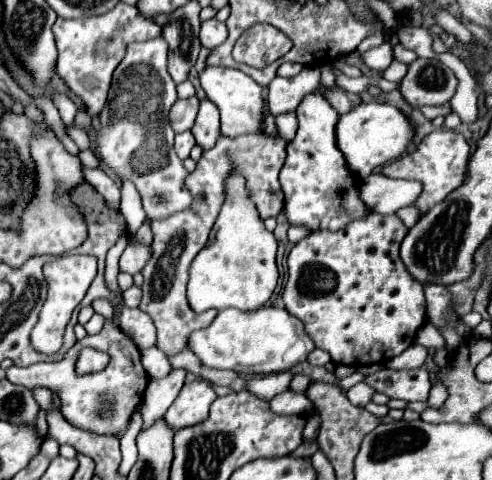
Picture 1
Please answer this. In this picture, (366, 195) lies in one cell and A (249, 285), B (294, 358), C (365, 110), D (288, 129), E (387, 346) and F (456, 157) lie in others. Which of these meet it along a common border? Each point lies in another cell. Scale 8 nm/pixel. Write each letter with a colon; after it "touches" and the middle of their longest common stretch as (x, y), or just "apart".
A: apart
B: apart
C: touches (368, 174)
D: apart
E: touches (382, 214)
F: touches (404, 179)

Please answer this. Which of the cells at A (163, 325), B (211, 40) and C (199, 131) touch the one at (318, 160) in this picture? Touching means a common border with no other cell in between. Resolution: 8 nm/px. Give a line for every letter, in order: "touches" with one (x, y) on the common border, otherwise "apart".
A: touches (283, 195)
B: apart
C: apart

